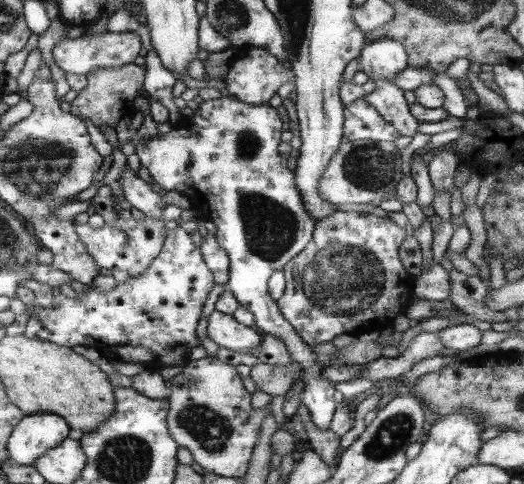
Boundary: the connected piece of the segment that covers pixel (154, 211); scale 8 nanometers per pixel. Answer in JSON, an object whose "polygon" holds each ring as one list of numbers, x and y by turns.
{"polygon":[[128,164,124,173,120,175,120,179,116,183,122,186,126,200,130,202,134,208,141,210,145,216,149,216,154,220,162,219,162,210,167,206,162,199,162,195,154,192,150,185,143,179,140,179,136,173,130,169]]}

